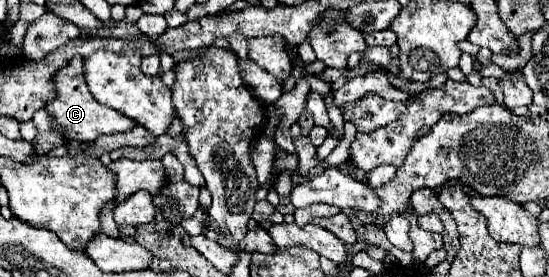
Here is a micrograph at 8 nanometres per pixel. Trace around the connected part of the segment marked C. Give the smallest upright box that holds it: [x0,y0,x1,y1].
[45,55,137,141]

